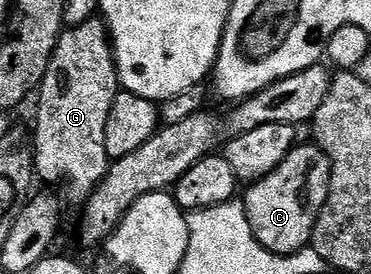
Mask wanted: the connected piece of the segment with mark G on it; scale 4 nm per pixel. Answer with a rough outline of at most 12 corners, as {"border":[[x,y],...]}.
{"border":[[103,17],[60,35],[38,91],[34,174],[104,179],[122,87]]}

